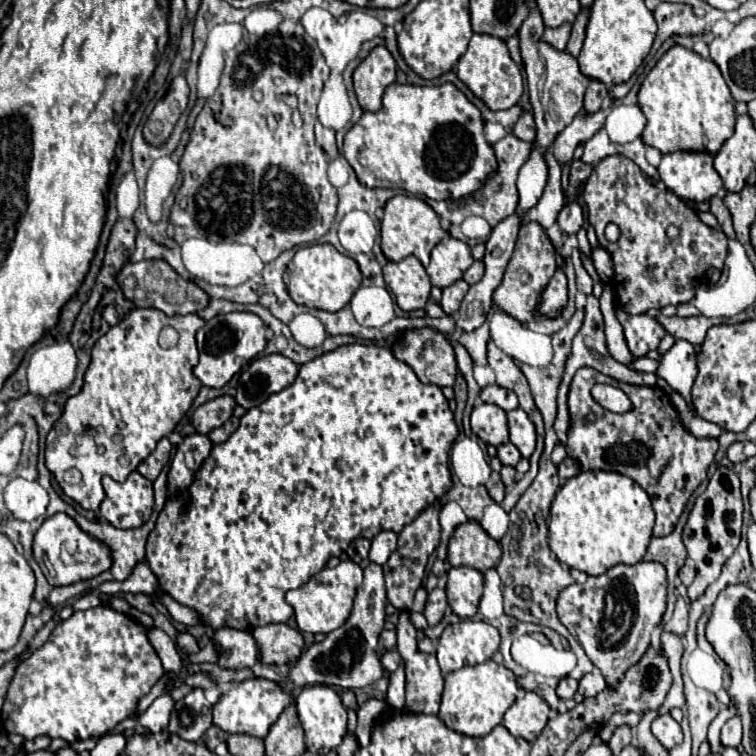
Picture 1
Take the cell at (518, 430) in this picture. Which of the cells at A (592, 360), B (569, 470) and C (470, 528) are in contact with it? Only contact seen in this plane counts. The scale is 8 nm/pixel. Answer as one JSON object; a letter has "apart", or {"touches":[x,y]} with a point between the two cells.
{"A":"apart","B":"apart","C":"apart"}

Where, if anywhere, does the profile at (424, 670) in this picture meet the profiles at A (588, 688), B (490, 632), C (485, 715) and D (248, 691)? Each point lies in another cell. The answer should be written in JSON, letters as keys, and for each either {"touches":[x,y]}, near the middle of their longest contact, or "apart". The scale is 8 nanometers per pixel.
{"A":"apart","B":{"touches":[439,665]},"C":{"touches":[441,694]},"D":"apart"}

